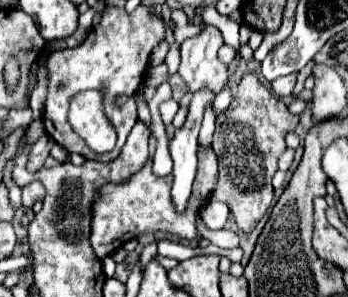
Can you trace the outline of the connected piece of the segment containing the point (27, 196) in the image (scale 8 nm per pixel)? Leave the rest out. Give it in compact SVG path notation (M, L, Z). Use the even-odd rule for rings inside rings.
M40 181L28 183L28 185L24 187L24 193L22 193L24 207L32 209L32 205L34 205L36 201L44 201L44 193L46 193L46 189L44 189L44 185L42 185Z

